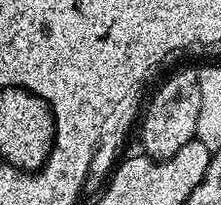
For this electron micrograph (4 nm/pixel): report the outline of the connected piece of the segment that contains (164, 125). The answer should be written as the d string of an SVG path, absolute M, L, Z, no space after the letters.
M194 68L180 69L172 73L156 89L152 98L147 98L142 109L142 116L138 121L140 129L140 145L147 156L167 161L175 155L186 143L190 143L196 136L198 127L198 111L202 111L202 87L199 72Z

